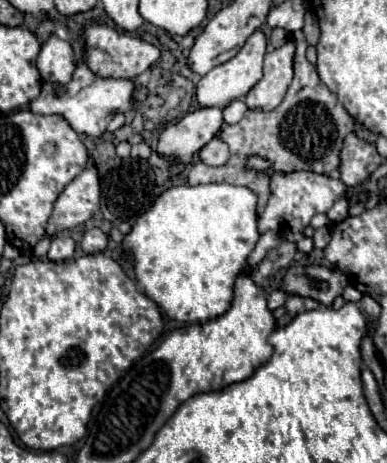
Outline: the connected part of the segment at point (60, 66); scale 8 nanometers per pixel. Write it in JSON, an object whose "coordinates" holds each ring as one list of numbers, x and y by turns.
{"coordinates":[[51,35,49,41,41,47,37,69,47,83,69,83,75,71,73,47,67,41]]}

